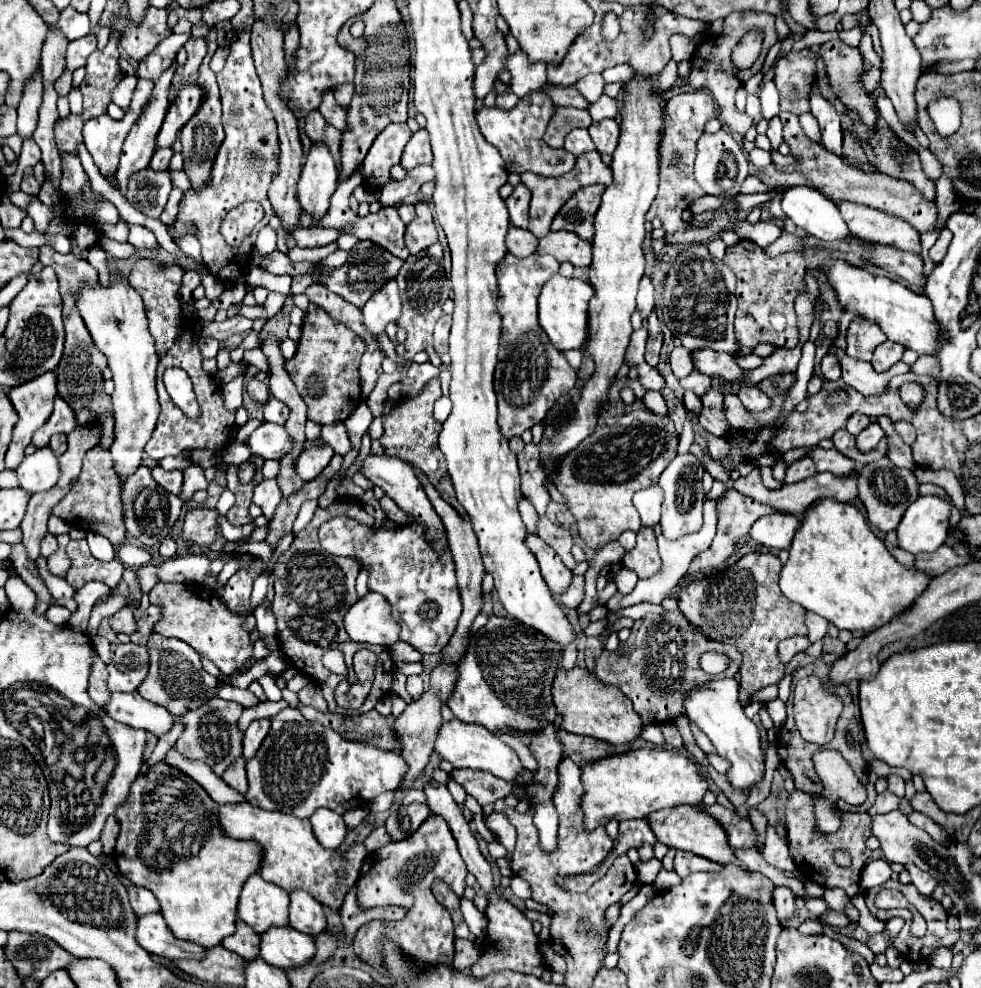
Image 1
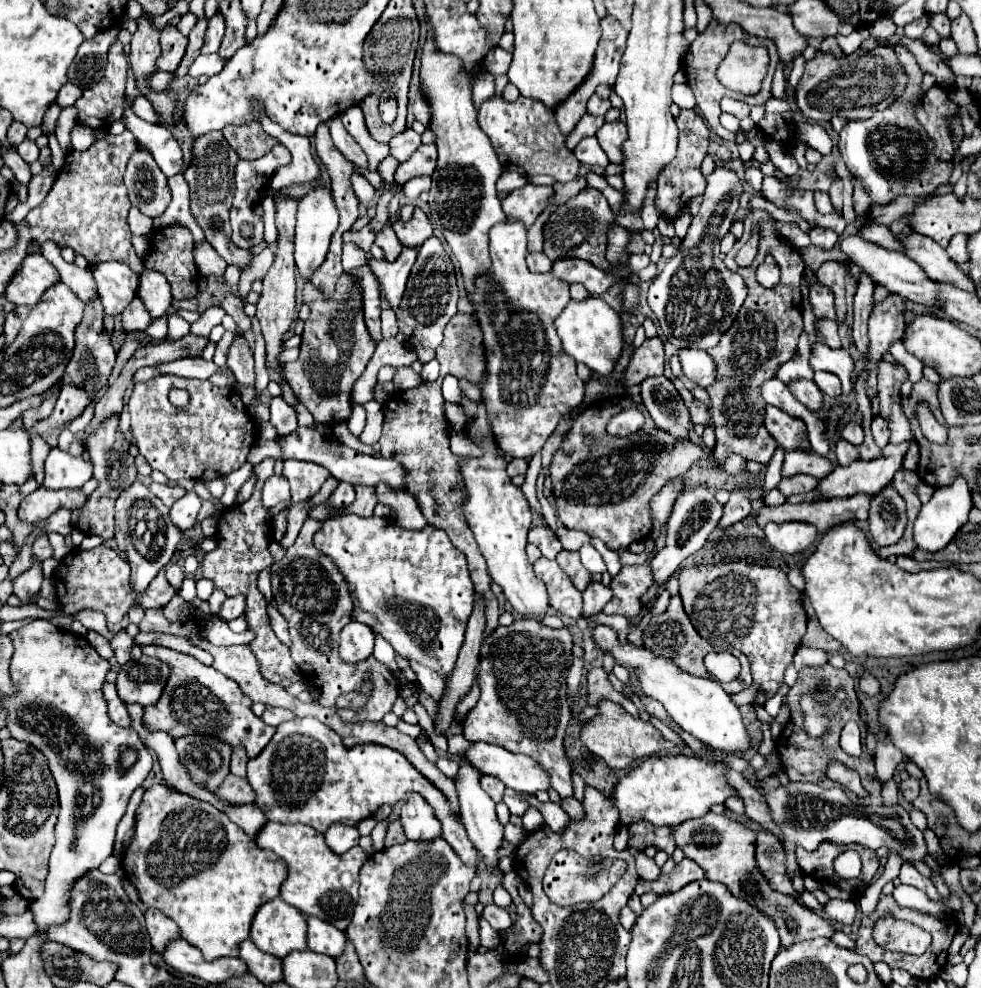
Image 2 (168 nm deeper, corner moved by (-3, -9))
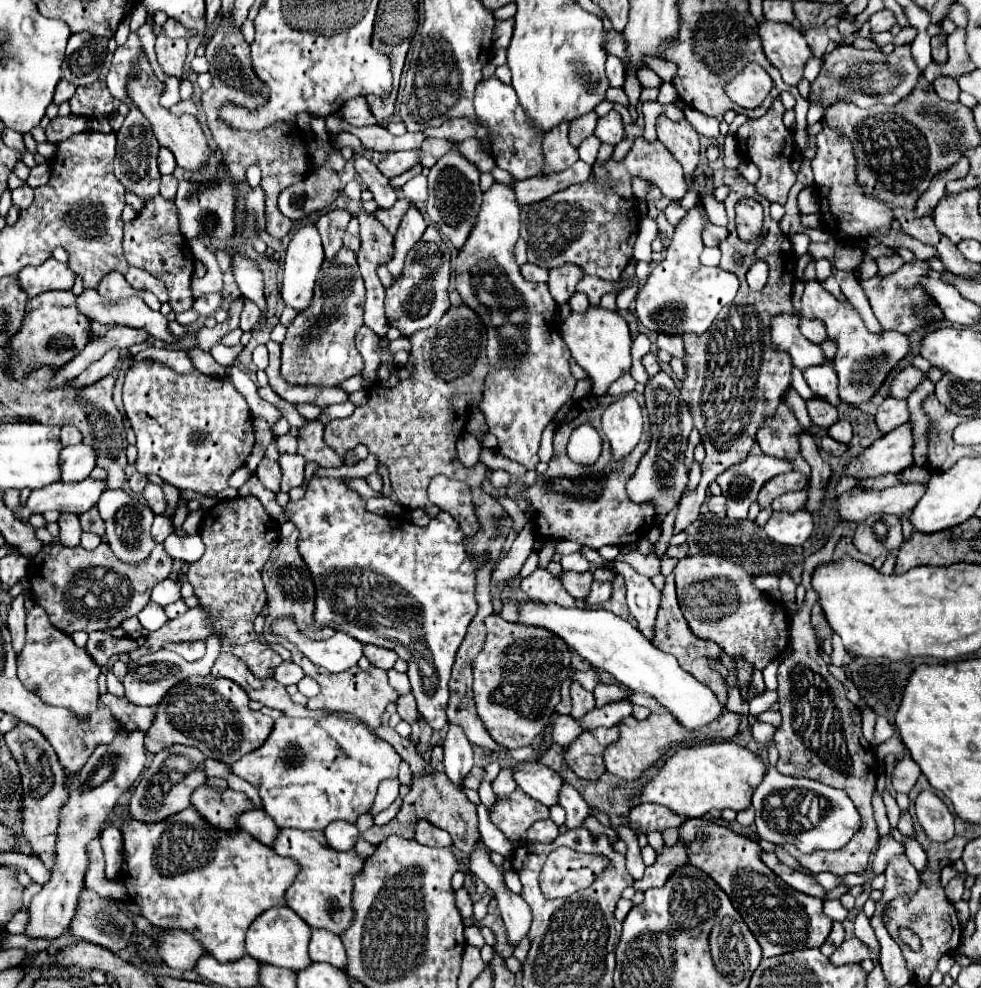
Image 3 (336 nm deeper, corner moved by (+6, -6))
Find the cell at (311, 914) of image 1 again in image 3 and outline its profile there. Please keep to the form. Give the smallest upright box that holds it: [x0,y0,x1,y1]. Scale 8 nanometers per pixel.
[309,929,347,969]

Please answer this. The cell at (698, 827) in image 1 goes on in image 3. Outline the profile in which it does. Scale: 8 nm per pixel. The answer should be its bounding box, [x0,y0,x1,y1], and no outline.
[679,819,831,957]

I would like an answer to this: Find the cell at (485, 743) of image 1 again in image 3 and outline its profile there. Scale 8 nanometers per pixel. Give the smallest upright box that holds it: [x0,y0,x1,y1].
[487,747,563,807]

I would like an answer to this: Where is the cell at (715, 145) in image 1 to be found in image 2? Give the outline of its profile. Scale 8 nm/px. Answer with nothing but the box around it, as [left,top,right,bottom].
[648,166,748,350]

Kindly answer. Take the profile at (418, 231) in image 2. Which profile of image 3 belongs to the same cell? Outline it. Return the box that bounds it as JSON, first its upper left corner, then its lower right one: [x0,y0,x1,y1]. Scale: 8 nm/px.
[375,199,411,235]

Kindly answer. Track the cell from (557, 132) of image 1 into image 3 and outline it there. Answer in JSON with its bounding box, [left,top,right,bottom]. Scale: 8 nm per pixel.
[569,111,597,147]

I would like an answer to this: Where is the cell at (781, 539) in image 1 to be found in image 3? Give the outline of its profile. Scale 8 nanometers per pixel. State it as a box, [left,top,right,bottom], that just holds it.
[763,509,813,545]

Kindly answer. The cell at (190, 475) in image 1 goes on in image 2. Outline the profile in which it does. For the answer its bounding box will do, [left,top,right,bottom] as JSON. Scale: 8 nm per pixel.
[170,492,202,532]

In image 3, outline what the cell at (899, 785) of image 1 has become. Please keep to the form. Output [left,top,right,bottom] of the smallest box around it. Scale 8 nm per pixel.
[893,755,921,793]

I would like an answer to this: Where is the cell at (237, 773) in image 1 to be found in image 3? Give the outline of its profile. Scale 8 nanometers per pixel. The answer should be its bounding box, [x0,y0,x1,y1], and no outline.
[191,785,253,829]

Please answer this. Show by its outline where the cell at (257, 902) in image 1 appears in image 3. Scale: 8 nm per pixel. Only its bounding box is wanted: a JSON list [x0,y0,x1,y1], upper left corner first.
[247,907,311,971]

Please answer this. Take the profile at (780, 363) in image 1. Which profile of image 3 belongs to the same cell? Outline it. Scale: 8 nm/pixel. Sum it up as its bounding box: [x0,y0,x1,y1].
[807,399,839,427]

